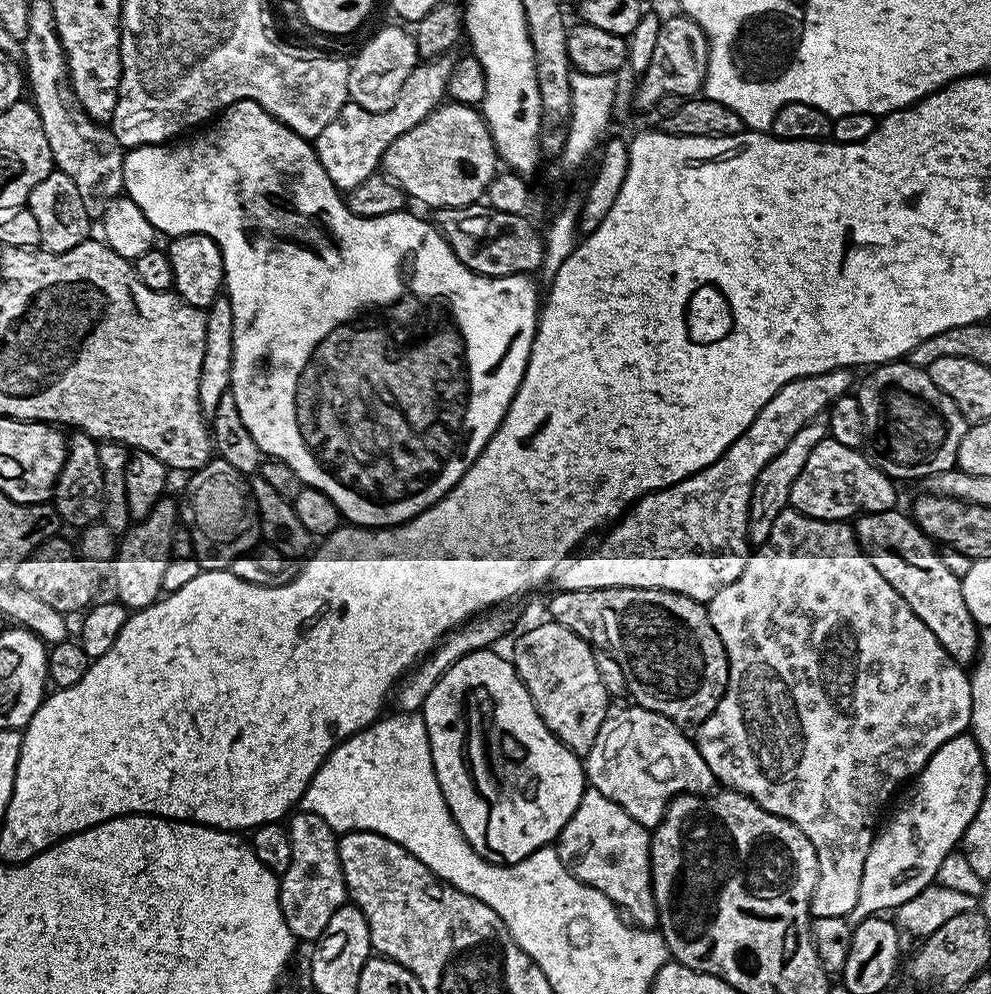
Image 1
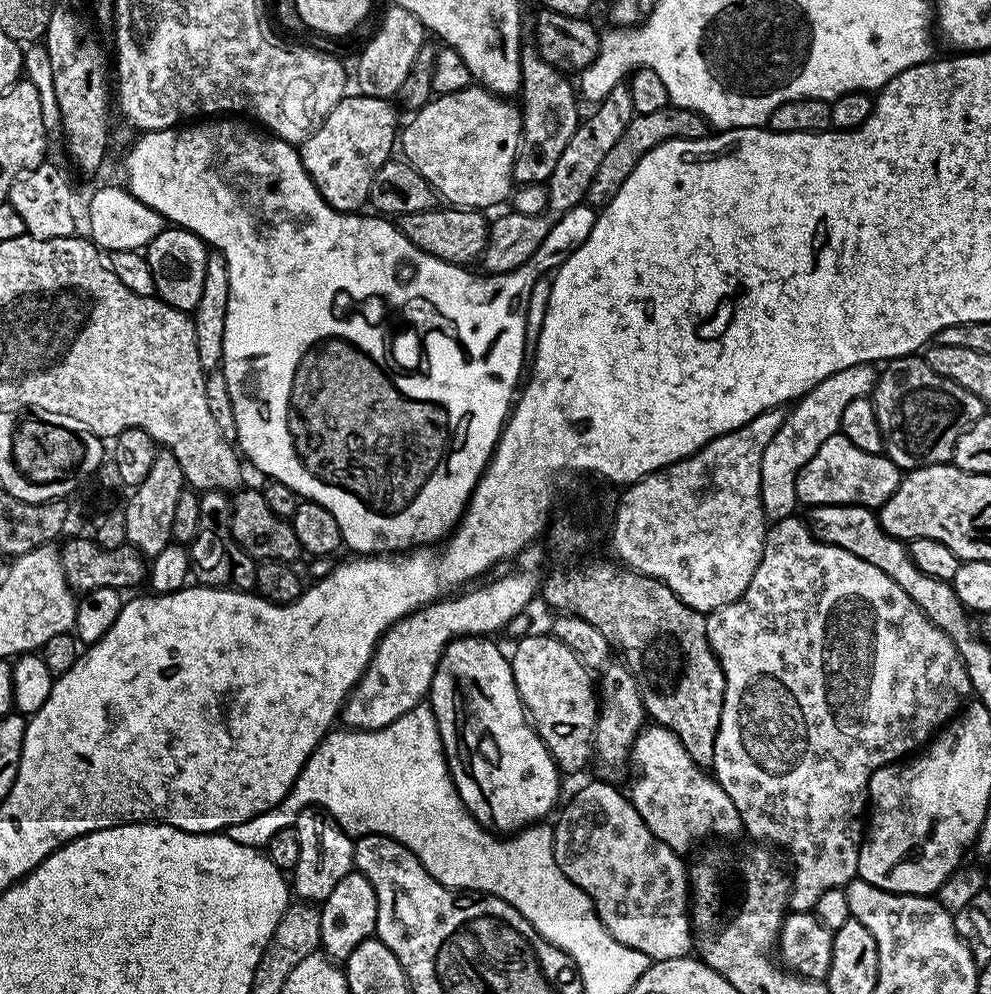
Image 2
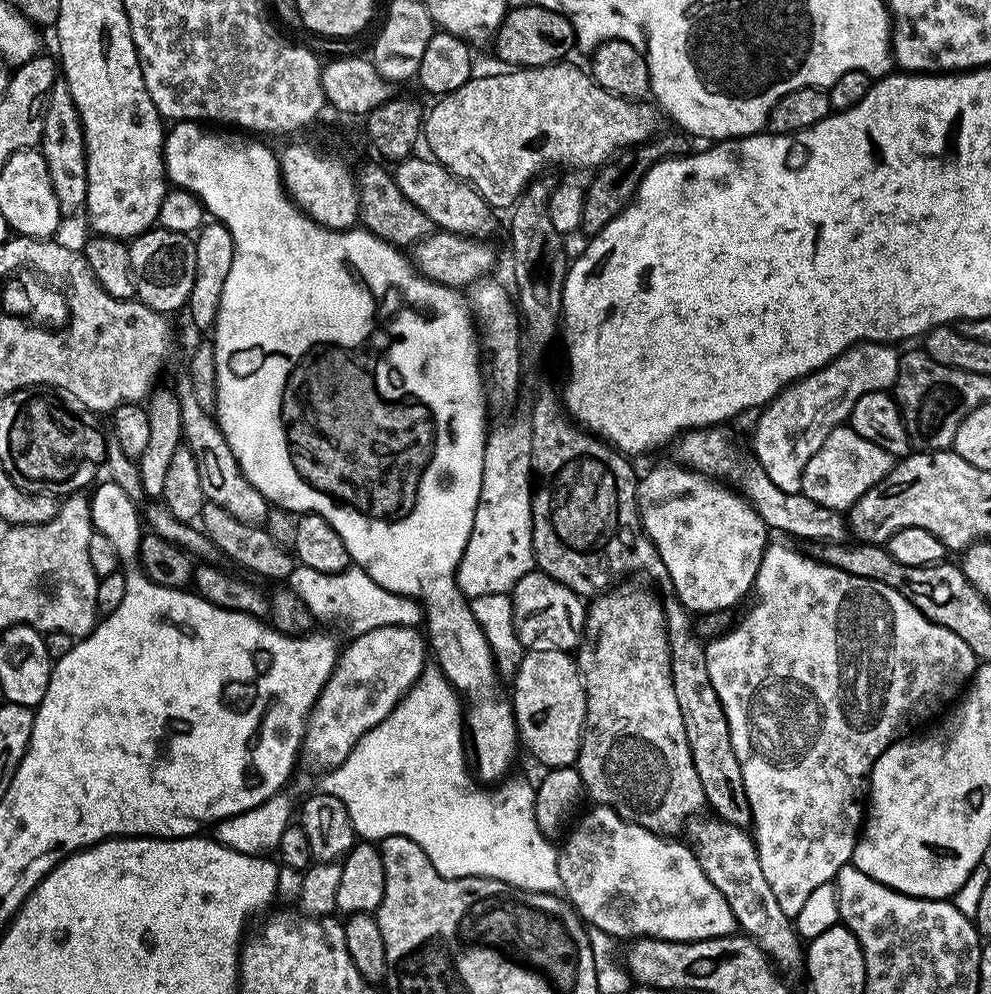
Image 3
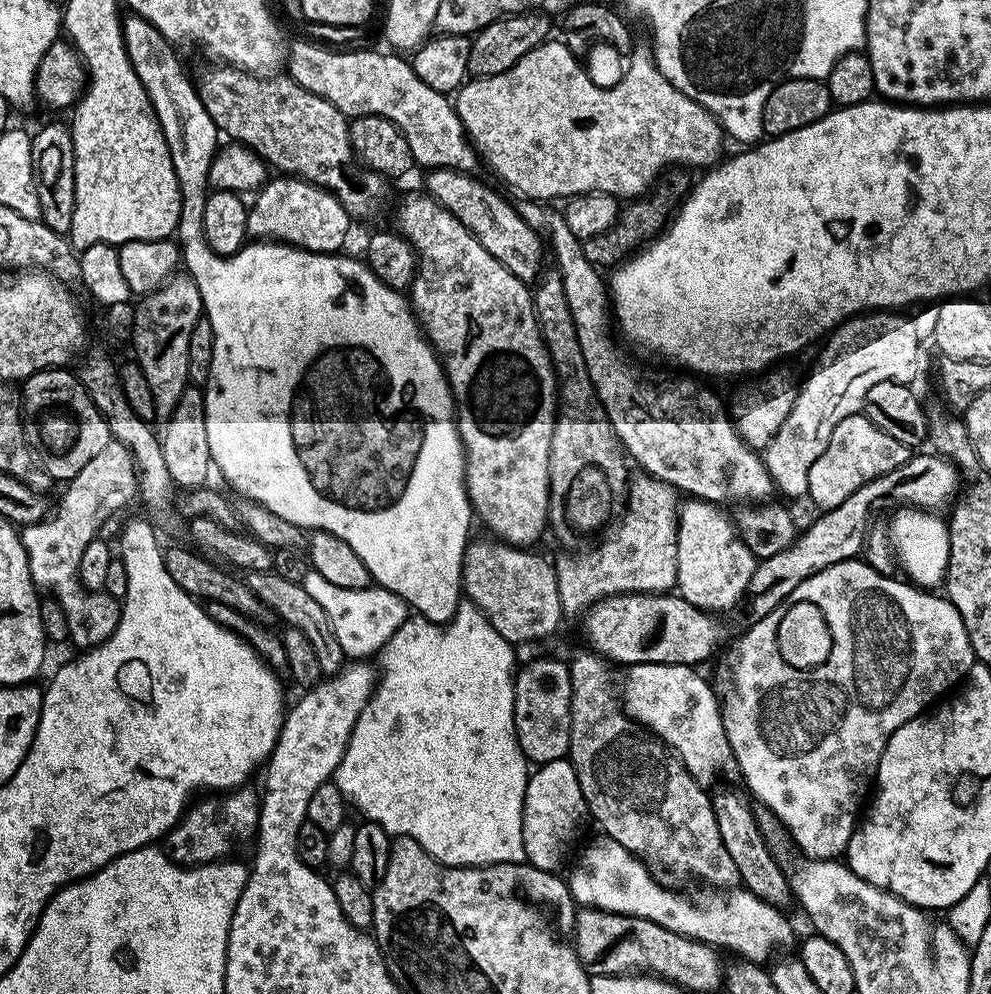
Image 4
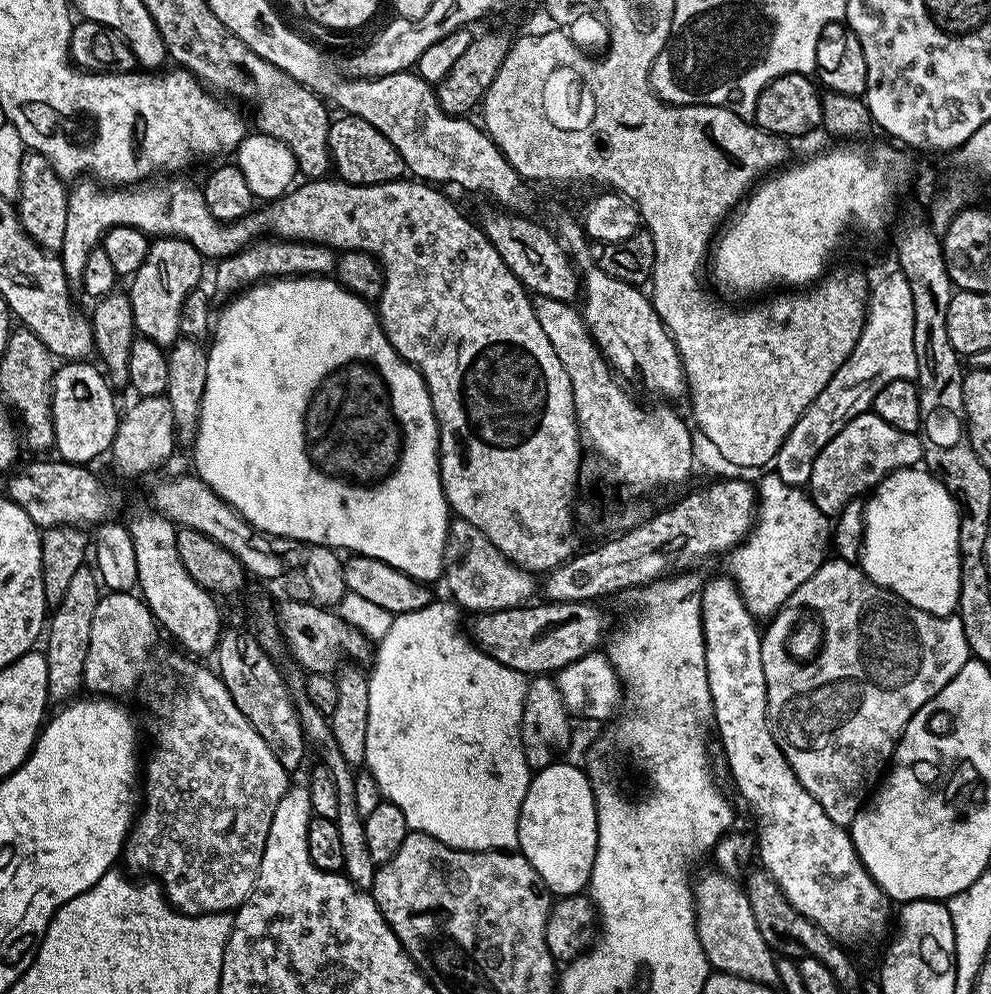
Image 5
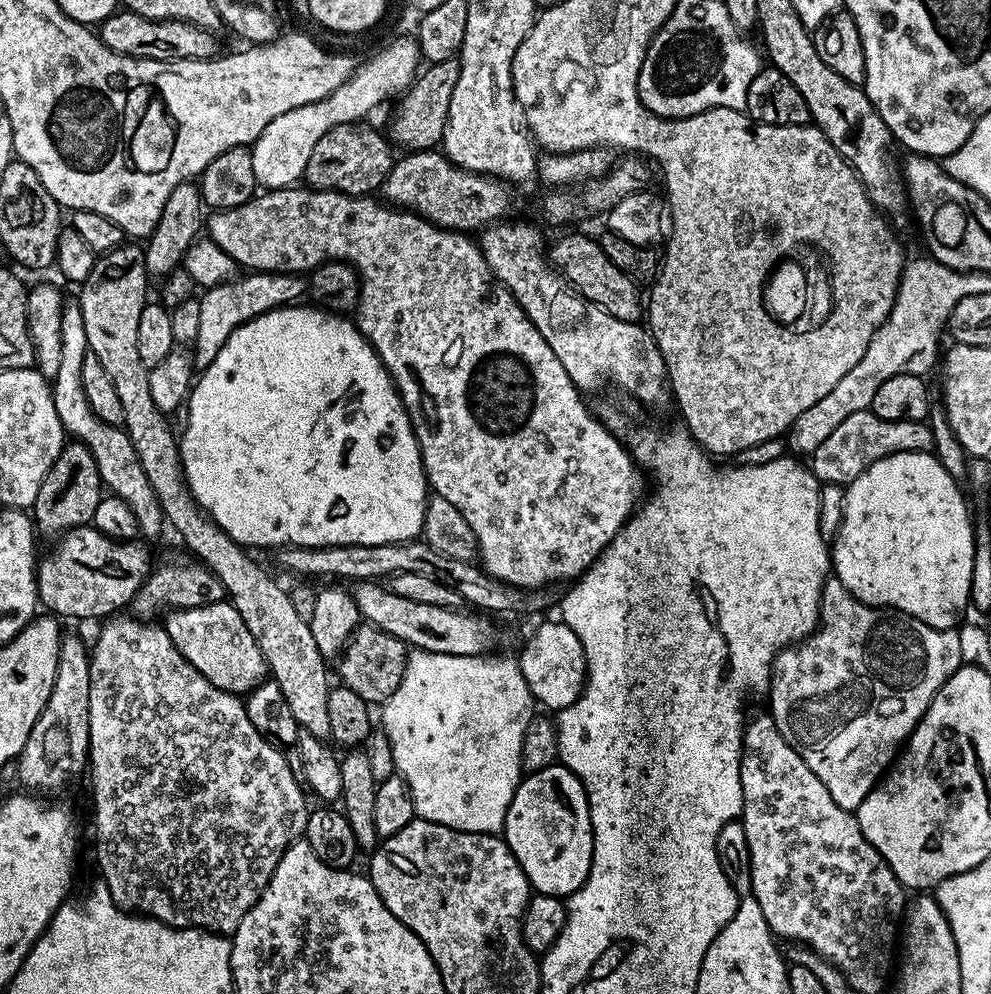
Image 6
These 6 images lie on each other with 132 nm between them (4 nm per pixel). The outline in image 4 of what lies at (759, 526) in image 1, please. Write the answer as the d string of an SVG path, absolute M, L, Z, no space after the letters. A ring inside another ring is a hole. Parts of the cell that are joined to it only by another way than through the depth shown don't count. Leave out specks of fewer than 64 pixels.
M896 310L882 312L871 311L867 314L853 316L852 319L837 324L834 331L827 337L824 349L812 368L812 373L796 390L794 406L774 438L762 449L764 465L772 475L772 482L777 493L785 492L788 496L807 497L810 482L810 466L818 462L818 454L826 450L826 442L830 442L830 434L834 434L834 426L842 422L842 418L857 415L864 407L866 390L871 390L878 382L898 382L911 385L916 376L916 359L920 356L920 336L916 333L916 324L907 320L907 315Z

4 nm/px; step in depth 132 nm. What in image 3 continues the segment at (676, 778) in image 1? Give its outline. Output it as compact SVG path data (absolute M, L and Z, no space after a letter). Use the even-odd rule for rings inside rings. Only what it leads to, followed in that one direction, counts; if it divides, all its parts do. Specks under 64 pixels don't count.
M699 820L692 822L697 824L687 825L687 839L694 845L706 878L710 878L710 882L714 882L714 886L718 886L726 898L739 931L751 938L781 973L788 974L791 968L799 969L802 964L802 940L800 944L796 928L792 925L795 924L793 917L782 914L782 906L778 906L778 901L774 899L762 875L762 862L756 852L755 839L745 829L728 824L725 820Z

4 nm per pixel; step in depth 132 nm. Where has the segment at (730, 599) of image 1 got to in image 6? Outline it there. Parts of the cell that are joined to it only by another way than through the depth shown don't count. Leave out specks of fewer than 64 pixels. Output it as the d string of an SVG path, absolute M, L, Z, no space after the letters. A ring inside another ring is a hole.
M829 578L820 595L819 627L811 636L783 648L772 663L770 715L782 738L822 778L830 798L838 806L855 810L887 773L940 687L961 664L958 631L926 626L895 608L872 608L854 598L840 580Z

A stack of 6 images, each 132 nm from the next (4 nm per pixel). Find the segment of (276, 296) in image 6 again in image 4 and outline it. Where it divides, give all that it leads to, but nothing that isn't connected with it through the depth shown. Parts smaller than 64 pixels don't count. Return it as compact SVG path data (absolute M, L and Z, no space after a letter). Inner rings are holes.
M276 174L255 193L256 201L251 201L248 210L248 234L252 238L263 238L268 242L283 242L292 245L293 248L302 248L305 252L327 252L336 254L348 240L348 231L354 228L354 222L346 214L342 202L334 198L332 192L319 188L297 176L285 176Z

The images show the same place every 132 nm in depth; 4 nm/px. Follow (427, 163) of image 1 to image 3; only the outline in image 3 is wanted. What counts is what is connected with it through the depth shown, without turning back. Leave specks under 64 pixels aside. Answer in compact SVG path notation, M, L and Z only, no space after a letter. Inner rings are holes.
M568 63L500 70L504 72L496 72L493 76L476 74L449 96L439 97L429 112L427 109L422 129L426 144L428 140L427 151L431 159L446 166L446 170L453 172L459 180L468 181L493 209L508 210L520 199L524 189L543 173L540 171L544 164L595 170L601 164L608 163L621 150L657 135L657 109L651 103L629 102L608 92L600 88L583 67L575 68Z

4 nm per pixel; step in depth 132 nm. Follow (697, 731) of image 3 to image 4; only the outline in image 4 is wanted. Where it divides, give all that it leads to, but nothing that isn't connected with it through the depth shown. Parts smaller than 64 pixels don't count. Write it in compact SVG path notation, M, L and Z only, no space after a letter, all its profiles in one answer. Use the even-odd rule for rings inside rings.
M720 792L712 796L712 809L718 822L718 834L722 834L722 846L726 846L730 858L734 858L734 866L738 866L740 884L747 891L753 892L770 906L788 910L788 907L793 907L794 904L789 877L785 870L783 872L780 869L779 862L772 857L772 852L768 849L769 841L756 820L756 812L748 805L749 797L741 792Z

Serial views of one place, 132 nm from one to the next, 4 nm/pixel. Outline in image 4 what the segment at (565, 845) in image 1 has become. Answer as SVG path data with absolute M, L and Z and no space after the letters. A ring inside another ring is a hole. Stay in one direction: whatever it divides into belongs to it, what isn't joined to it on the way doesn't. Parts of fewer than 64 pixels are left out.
M596 834L585 846L572 873L566 876L566 883L577 905L646 918L680 936L711 944L717 950L730 948L740 955L737 957L748 962L771 961L775 944L797 943L796 932L784 917L787 915L781 909L762 902L753 892L732 890L725 894L720 890L708 890L705 896L691 900L672 888L663 888L652 877L651 871L653 869L645 861L614 842L614 838Z

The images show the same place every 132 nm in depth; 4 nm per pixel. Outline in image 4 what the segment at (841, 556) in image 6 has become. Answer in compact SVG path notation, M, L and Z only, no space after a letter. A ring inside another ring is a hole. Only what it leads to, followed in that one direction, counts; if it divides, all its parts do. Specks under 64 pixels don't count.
M907 506L897 507L891 516L892 524L887 525L888 535L892 538L896 563L905 572L903 575L921 589L939 589L943 585L950 558L950 538L945 517L932 510Z

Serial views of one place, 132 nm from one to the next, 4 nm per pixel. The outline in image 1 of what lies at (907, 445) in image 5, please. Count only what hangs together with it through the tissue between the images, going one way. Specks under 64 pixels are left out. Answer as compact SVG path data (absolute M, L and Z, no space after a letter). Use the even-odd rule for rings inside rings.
M825 438L810 450L802 474L794 478L788 503L795 511L810 518L848 522L865 512L885 512L896 508L895 487L892 477L872 463L861 449L842 446L842 442Z

